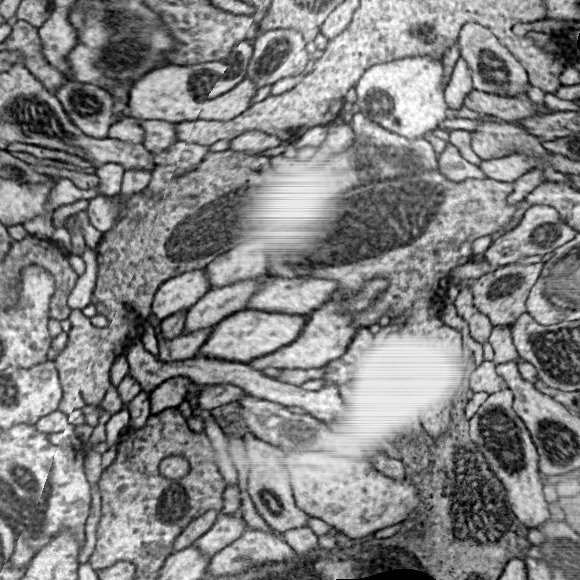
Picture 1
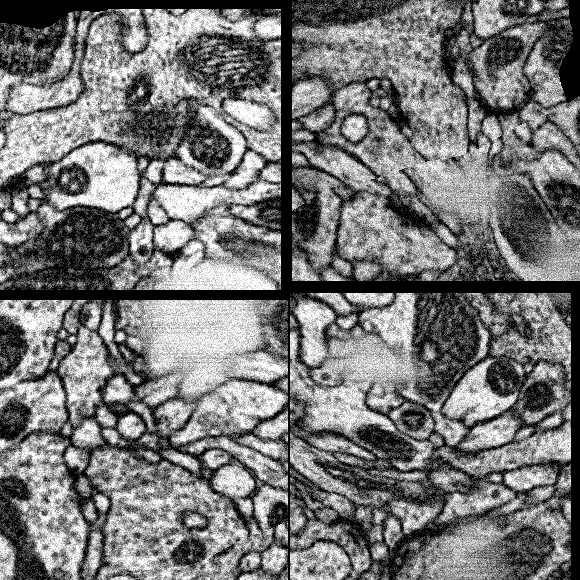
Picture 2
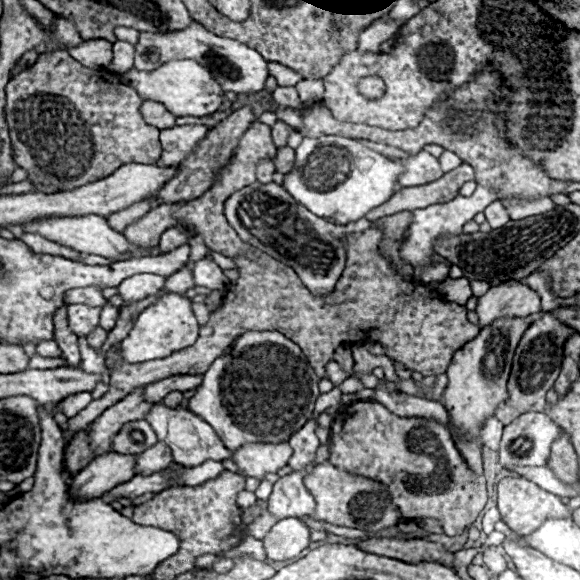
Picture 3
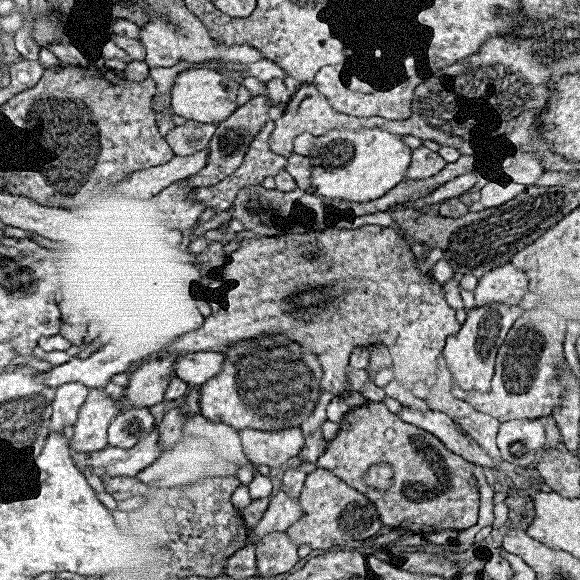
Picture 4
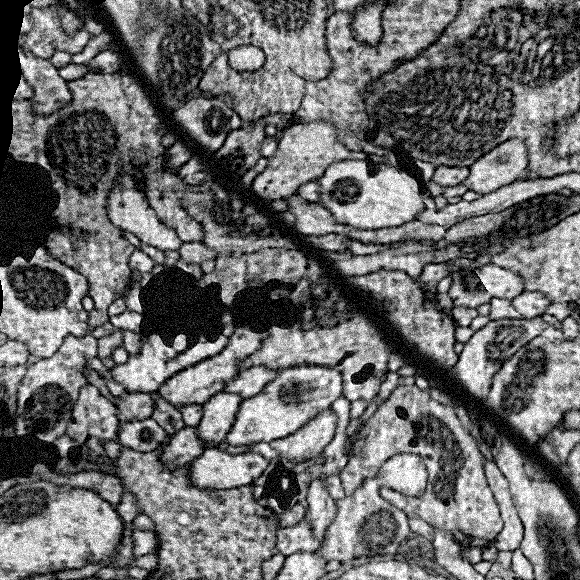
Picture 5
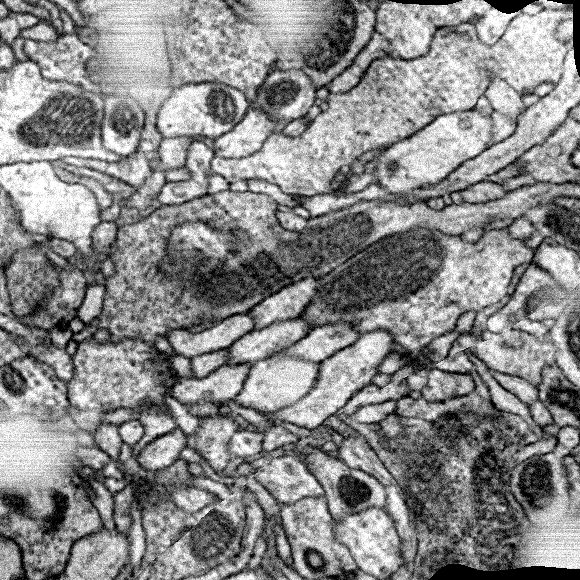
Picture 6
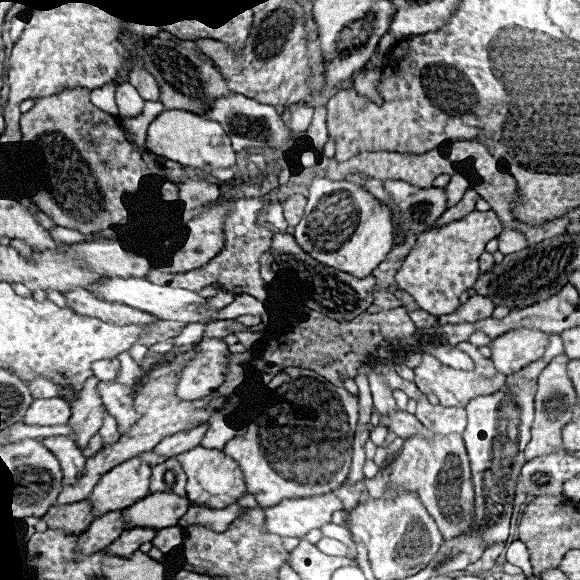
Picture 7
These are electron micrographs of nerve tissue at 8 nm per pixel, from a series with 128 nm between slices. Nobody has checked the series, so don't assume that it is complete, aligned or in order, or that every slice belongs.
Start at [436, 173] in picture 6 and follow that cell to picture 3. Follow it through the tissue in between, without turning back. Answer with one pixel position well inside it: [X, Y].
[336, 178]

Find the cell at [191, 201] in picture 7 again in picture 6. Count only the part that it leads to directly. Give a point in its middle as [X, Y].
[124, 120]

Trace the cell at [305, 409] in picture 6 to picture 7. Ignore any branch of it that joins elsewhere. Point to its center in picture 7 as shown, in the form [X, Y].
[292, 520]

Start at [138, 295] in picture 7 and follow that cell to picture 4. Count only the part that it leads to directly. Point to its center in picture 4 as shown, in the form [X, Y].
[19, 212]

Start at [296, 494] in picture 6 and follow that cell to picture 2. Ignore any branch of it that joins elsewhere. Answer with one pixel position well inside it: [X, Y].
[369, 227]

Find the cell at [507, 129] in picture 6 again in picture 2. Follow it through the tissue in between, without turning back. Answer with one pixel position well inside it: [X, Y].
[155, 171]

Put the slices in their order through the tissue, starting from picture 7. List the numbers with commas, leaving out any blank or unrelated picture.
7, 3, 4, 5, 2, 1, 6

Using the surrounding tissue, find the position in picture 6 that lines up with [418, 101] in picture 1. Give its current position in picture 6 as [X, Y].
[428, 168]

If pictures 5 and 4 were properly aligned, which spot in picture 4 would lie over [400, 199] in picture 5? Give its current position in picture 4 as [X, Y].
[402, 160]

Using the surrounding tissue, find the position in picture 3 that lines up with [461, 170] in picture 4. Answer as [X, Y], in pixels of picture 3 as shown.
[469, 180]

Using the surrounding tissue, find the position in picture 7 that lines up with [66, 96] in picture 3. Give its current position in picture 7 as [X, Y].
[76, 138]

